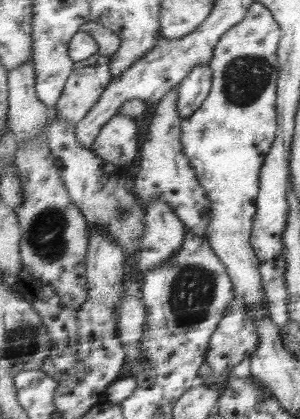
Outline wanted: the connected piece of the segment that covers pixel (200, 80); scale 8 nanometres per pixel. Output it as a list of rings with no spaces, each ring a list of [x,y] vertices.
[[[199,66],[180,86],[179,112],[184,119],[191,118],[205,104],[213,88],[213,68]]]

